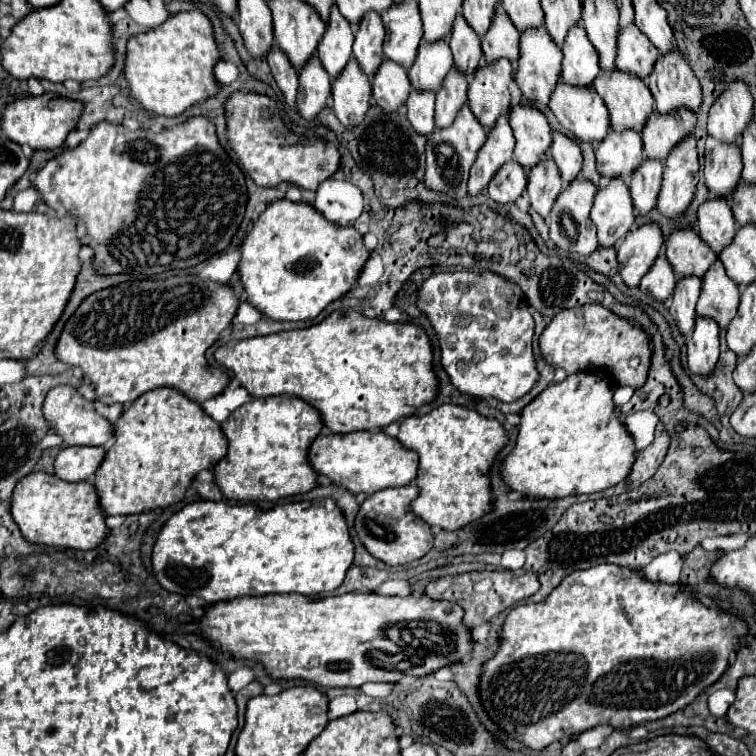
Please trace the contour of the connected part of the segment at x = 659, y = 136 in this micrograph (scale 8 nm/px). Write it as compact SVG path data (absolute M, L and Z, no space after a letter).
M680 110L680 114L668 114L668 118L652 114L648 118L648 126L644 126L642 130L646 158L664 162L668 154L694 132L694 128L696 116L688 114L688 110Z

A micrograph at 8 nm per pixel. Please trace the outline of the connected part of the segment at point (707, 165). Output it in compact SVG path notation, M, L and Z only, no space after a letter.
M714 138L706 142L704 154L704 178L706 188L714 198L728 198L742 174L742 158L738 146L720 146Z

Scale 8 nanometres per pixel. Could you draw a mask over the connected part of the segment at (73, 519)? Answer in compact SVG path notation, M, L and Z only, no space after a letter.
M30 472L18 480L10 500L10 514L22 536L32 544L42 546L92 550L108 532L104 524L104 512L98 506L98 494L92 484L70 484L44 472Z

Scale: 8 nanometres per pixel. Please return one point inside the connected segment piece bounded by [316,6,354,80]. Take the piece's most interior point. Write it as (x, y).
(335, 50)

